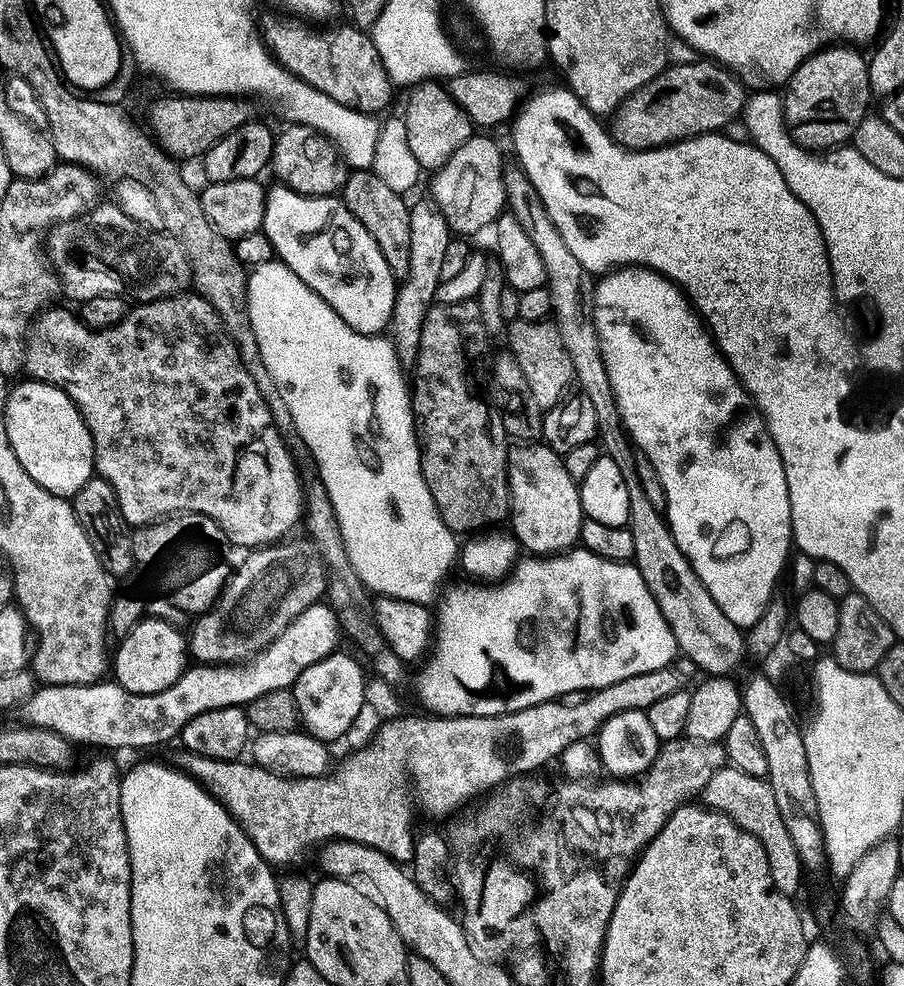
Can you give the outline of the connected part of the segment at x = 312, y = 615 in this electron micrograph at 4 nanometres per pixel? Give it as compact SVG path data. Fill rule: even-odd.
M327 603L315 604L306 614L302 614L265 652L255 660L239 666L192 666L185 671L184 677L170 690L158 694L134 694L115 682L98 684L79 684L78 686L40 686L36 693L24 703L23 723L30 728L58 734L66 738L73 746L89 744L92 748L109 748L112 752L144 752L147 748L160 748L163 744L179 741L182 730L199 718L201 714L210 714L210 710L227 708L244 708L251 706L255 700L263 700L275 692L287 692L295 689L298 678L318 662L333 655L342 641L340 619Z

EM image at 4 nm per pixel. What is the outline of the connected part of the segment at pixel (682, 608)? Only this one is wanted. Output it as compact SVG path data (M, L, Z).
M527 178L519 179L514 181L513 184L511 181L506 192L506 200L507 203L512 203L511 215L515 216L516 221L522 226L522 230L526 230L526 234L530 234L530 242L534 242L538 254L542 254L542 262L546 266L546 274L548 275L546 287L552 296L554 320L574 362L575 383L583 396L590 398L590 402L594 405L594 414L598 418L598 443L603 455L612 460L614 466L618 466L618 470L622 470L622 478L626 478L626 490L630 490L630 518L628 519L627 528L630 530L630 534L634 534L634 554L636 555L634 563L636 569L642 574L650 594L654 594L654 602L658 602L658 610L662 610L662 618L666 618L666 622L676 639L676 647L682 653L683 659L685 656L690 663L697 664L702 671L708 672L706 674L709 677L735 677L735 672L743 666L744 660L746 661L745 633L737 624L730 622L730 618L726 618L726 614L722 614L722 606L718 606L718 602L714 602L714 598L710 598L710 590L706 590L702 578L698 578L694 566L690 566L690 562L682 554L678 544L674 542L674 538L668 530L667 519L662 515L661 509L655 508L651 504L650 498L646 498L646 490L642 490L642 482L638 478L638 470L636 469L638 456L628 434L624 431L624 419L618 410L614 386L610 386L610 374L606 370L606 362L600 345L600 335L596 329L597 307L594 277L592 273L585 270L582 262L578 262L578 258L574 258L574 254L568 249L566 242L562 242L562 236L558 234L558 230L553 226L552 220L548 217L544 205L540 203L540 196L533 188L532 183Z

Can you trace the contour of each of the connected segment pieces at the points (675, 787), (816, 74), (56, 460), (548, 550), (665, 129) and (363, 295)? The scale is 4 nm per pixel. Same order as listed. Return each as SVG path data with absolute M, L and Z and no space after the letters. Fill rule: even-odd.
M689 738L670 740L661 747L647 775L635 782L604 784L590 796L590 803L604 807L604 812L612 812L612 816L628 816L636 824L636 832L644 832L644 836L654 839L672 815L679 808L689 807L695 801L692 799L695 796L697 799L710 786L710 778L726 767L729 763L723 743L702 744Z
M825 46L821 48L819 52L815 52L809 60L805 60L802 67L788 79L786 88L792 92L792 96L789 96L786 92L783 93L785 116L792 116L792 120L816 120L816 116L832 116L832 120L856 120L859 123L863 122L865 117L869 115L870 110L868 110L868 103L873 102L874 95L872 91L871 74L869 72L869 61L866 59L866 56L864 58L860 52L863 51L857 50L852 46Z
M27 382L11 389L6 406L6 430L18 462L50 494L74 498L94 479L96 451L90 430L74 402L53 384Z
M516 446L508 453L508 485L512 495L511 531L525 553L536 558L567 554L580 544L586 519L579 483L570 478L563 459L547 446Z
M697 62L694 65L682 65L680 67L669 67L667 72L664 72L656 80L652 80L646 85L645 88L641 88L640 91L635 92L633 96L629 96L623 104L620 105L618 111L615 113L614 121L616 120L616 132L614 128L614 136L617 141L623 147L629 150L651 150L653 148L667 148L670 144L679 144L682 140L692 140L696 136L707 136L709 134L720 134L728 127L738 121L745 115L745 103L746 103L746 88L741 84L737 77L733 76L727 68L715 63L715 62Z
M276 186L267 193L262 232L268 236L276 251L279 263L285 264L314 294L318 294L347 324L364 336L383 337L393 327L396 319L398 281L390 270L390 262L382 254L378 242L354 218L347 204L340 198L313 198L299 196L289 188Z

